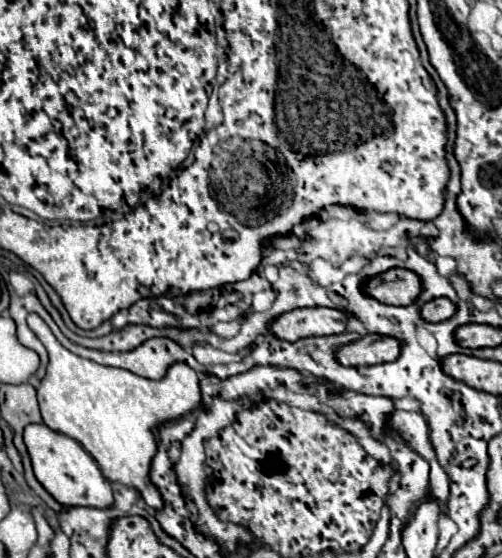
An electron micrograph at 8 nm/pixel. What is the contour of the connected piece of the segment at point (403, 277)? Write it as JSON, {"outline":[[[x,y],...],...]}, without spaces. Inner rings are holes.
{"outline":[[[389,269],[369,277],[361,291],[385,305],[411,305],[421,293],[421,281],[413,271]]]}

